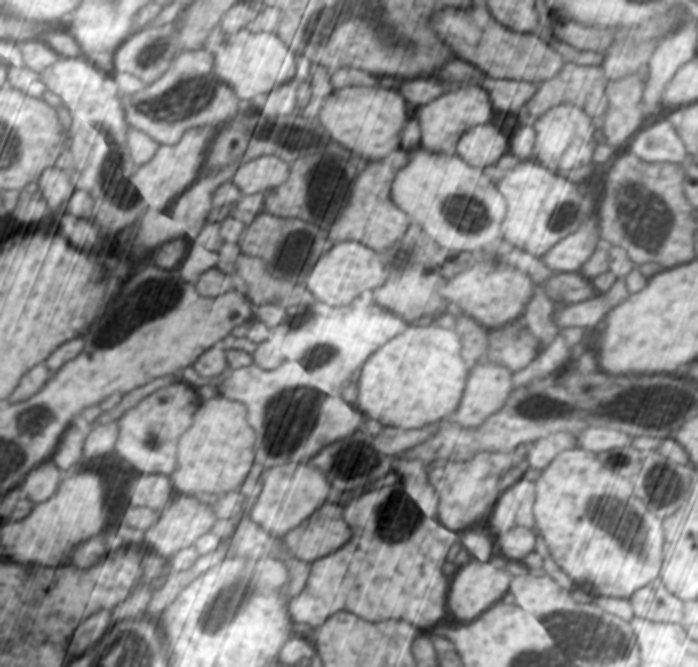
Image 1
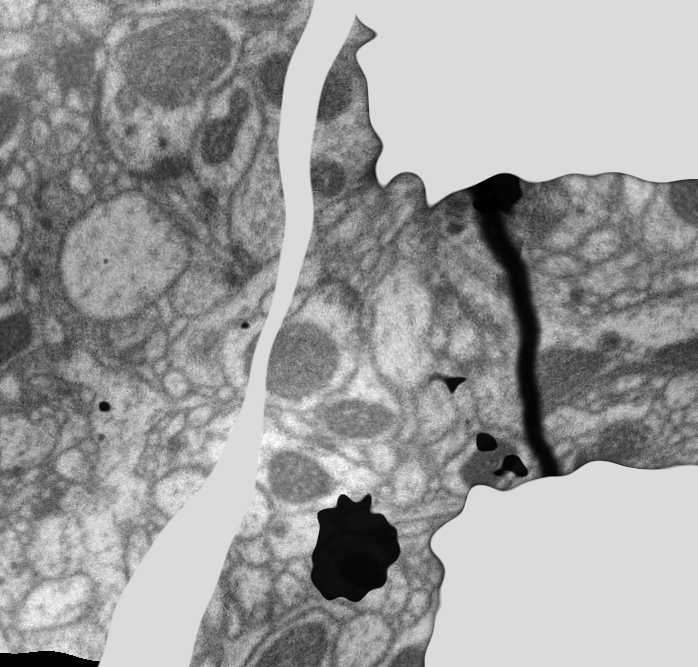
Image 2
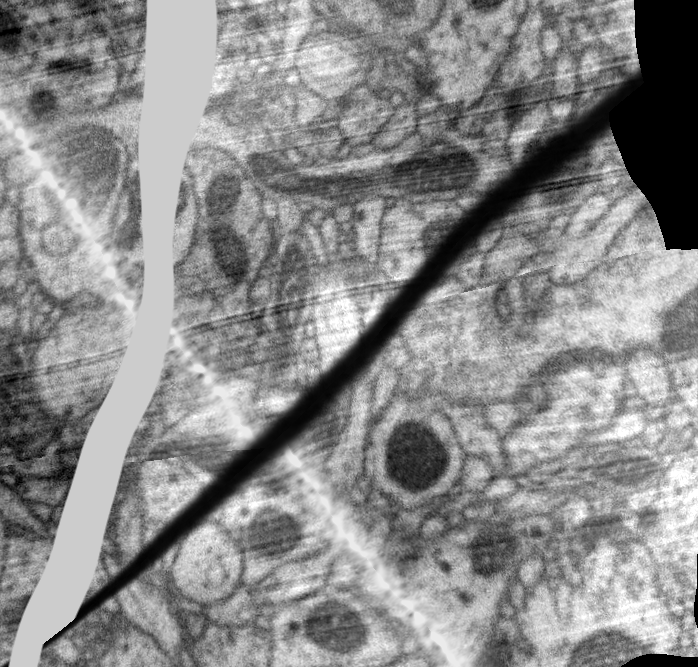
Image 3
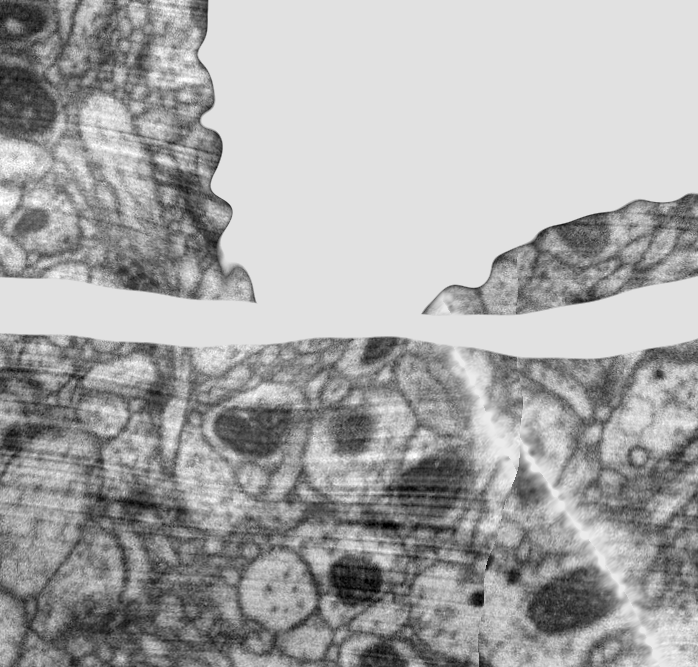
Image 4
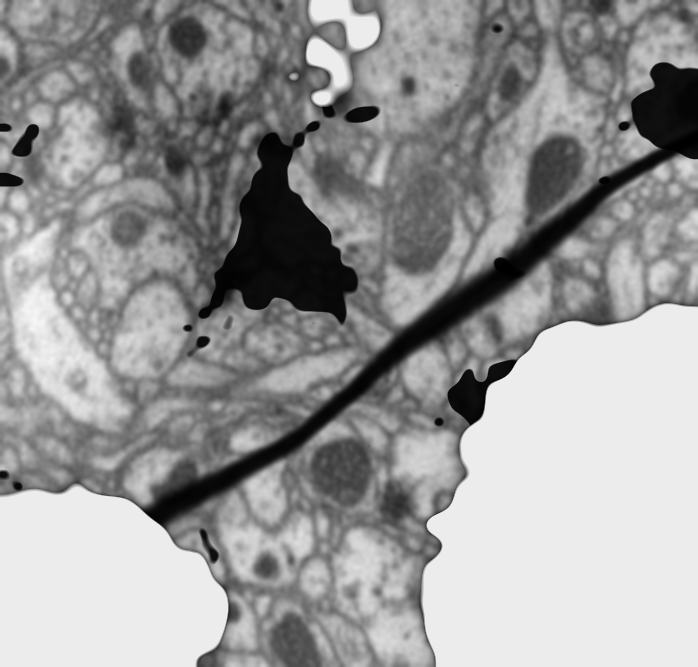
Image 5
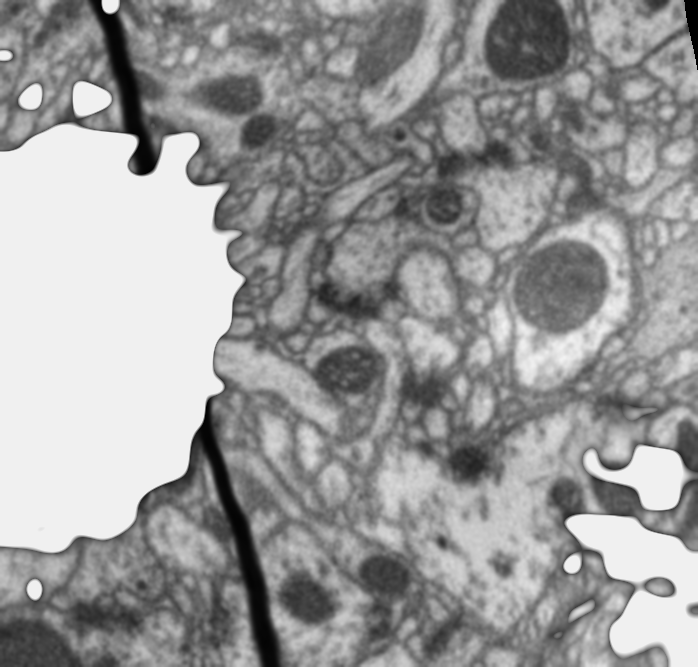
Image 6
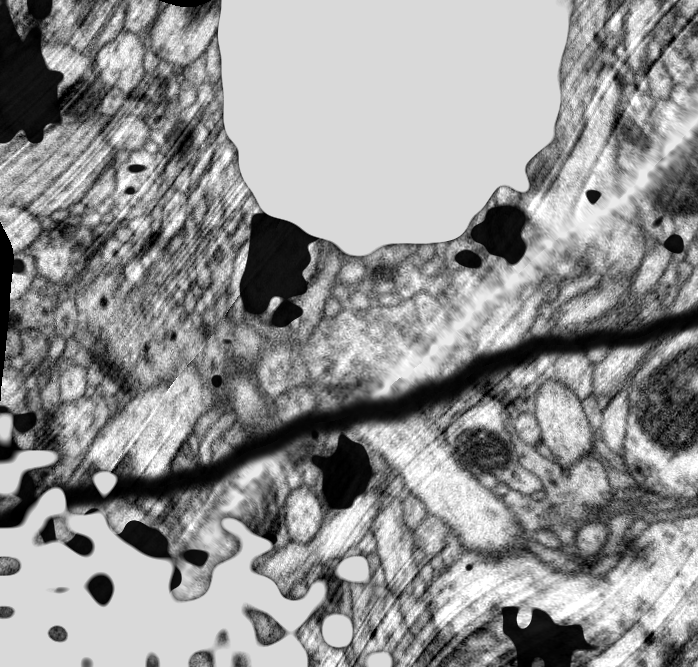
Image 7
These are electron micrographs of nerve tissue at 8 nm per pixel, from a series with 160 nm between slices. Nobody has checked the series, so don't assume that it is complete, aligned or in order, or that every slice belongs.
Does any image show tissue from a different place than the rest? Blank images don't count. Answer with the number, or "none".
1

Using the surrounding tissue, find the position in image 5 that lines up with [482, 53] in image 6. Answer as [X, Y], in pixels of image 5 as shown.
[513, 212]

